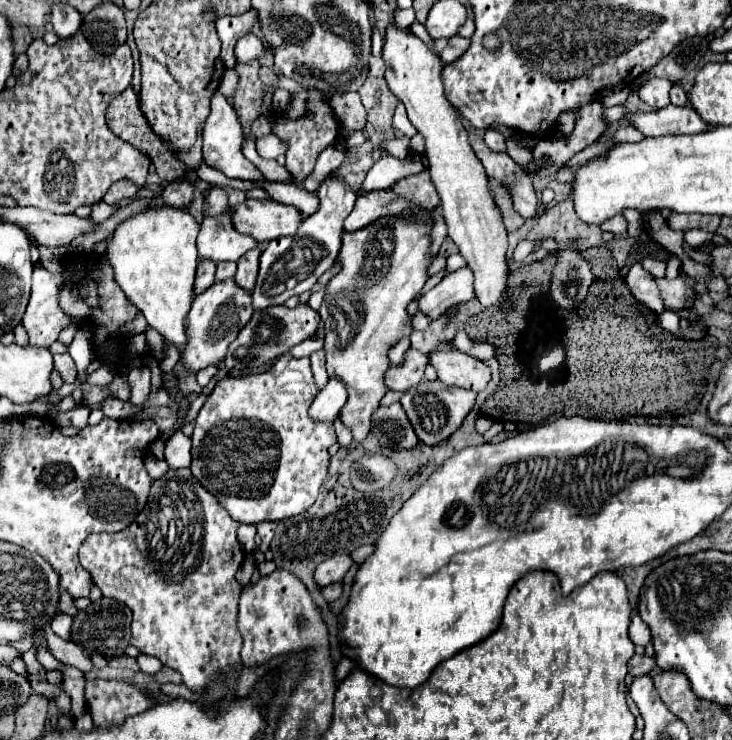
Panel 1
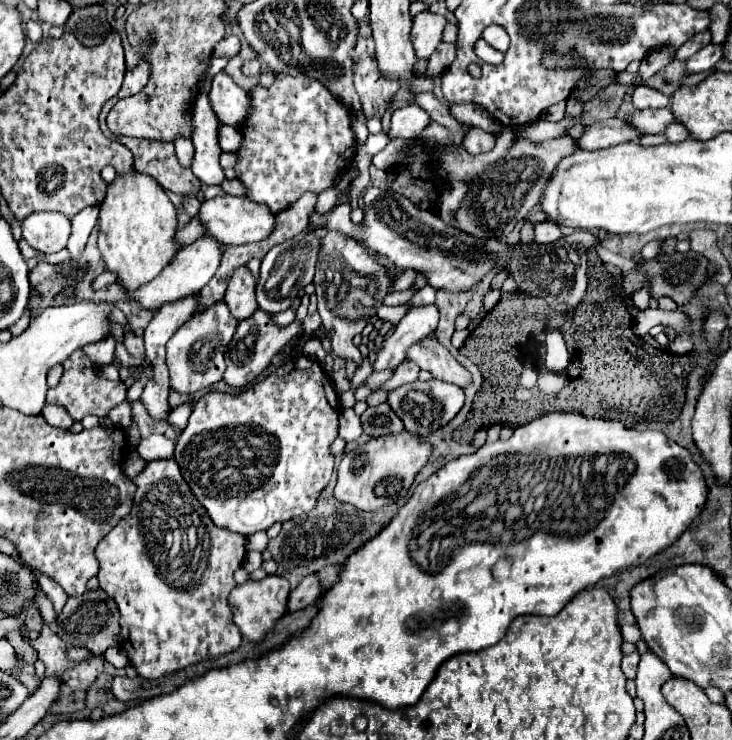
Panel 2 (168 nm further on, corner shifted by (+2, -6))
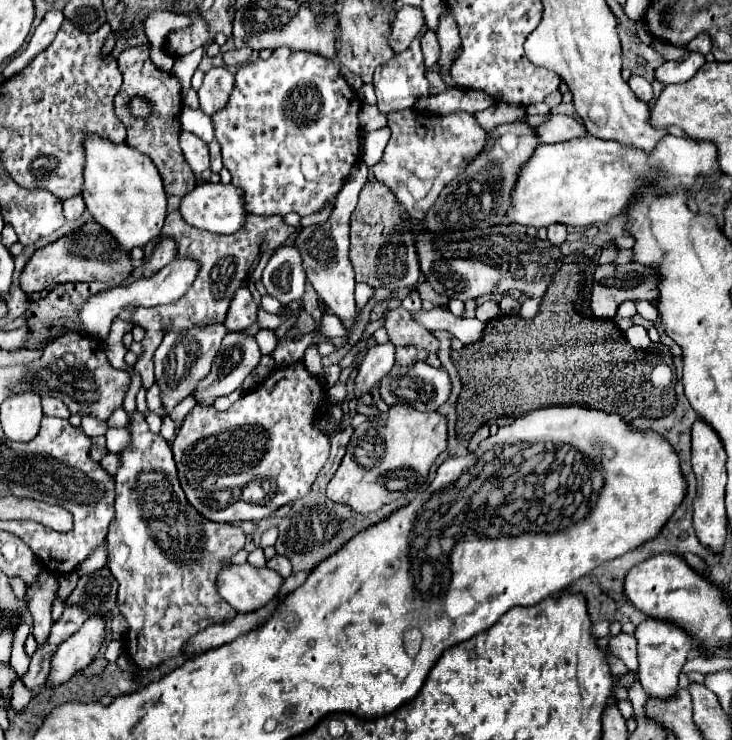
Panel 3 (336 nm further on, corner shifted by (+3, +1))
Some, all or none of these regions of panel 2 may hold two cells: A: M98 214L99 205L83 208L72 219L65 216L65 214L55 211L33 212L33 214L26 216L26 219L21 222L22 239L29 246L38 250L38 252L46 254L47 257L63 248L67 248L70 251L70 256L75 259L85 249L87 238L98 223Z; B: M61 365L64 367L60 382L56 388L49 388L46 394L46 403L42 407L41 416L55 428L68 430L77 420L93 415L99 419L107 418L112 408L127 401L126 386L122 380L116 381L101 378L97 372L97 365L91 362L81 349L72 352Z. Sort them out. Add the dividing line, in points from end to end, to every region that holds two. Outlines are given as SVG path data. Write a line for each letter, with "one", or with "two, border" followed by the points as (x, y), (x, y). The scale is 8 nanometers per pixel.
A: two, border (71, 219), (70, 233), (66, 247)
B: two, border (46, 403), (54, 402), (61, 405), (74, 421)

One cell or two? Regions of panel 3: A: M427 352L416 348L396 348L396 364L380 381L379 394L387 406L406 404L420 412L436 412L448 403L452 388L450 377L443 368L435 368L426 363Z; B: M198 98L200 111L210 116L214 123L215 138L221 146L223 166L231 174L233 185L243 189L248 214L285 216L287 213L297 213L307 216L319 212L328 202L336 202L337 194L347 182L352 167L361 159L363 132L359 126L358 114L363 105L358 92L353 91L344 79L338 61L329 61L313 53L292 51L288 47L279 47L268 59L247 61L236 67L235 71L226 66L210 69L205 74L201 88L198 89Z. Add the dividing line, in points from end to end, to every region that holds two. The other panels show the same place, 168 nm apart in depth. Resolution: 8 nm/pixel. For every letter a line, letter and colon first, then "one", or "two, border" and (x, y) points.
A: two, border (425, 361), (418, 360), (405, 366), (396, 364)
B: two, border (234, 71), (234, 86), (225, 107), (210, 116)

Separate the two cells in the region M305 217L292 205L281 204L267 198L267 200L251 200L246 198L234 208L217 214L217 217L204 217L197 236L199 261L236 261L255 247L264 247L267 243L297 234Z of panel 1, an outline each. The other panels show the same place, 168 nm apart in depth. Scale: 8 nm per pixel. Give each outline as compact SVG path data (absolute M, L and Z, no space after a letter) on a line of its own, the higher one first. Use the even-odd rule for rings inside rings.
M246 198L231 208L231 222L241 234L254 238L264 247L267 243L297 234L305 217L292 205L267 200Z
M230 208L217 217L204 217L197 236L199 261L238 262L244 253L259 246L254 238L235 229Z

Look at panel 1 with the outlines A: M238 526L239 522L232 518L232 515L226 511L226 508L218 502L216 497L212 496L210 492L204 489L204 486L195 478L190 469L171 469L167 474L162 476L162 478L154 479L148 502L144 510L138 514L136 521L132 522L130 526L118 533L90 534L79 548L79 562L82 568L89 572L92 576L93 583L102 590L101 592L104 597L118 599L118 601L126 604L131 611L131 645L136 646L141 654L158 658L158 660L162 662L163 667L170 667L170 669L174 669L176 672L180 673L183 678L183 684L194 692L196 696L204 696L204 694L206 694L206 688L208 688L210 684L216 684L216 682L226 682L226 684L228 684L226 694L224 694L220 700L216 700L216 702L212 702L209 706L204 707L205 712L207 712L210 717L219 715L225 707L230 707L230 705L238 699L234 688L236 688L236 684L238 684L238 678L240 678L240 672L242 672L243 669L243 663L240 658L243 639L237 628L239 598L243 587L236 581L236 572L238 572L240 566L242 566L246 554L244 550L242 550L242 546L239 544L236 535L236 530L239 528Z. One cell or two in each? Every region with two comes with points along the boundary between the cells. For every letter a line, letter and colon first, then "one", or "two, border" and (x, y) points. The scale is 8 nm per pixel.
A: one

